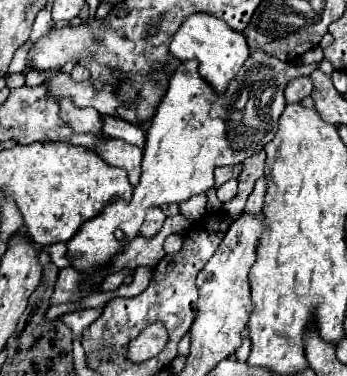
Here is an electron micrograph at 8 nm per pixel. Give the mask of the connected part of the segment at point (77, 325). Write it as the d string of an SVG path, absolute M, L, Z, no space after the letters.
M90 308L68 313L68 316L64 316L62 320L71 328L75 340L98 316L100 316L100 308Z

